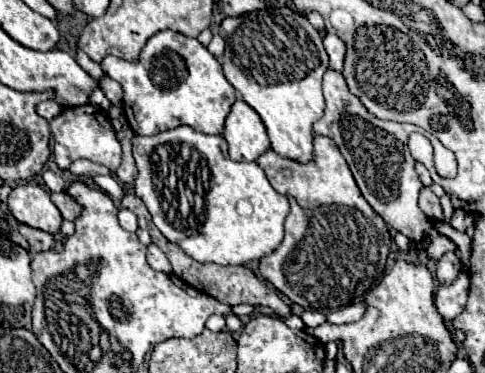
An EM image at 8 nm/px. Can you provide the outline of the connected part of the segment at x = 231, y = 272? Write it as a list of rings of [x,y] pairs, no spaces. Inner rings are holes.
[[[128,192],[128,194],[122,198],[122,206],[128,208],[128,210],[132,210],[132,212],[138,216],[138,224],[150,232],[152,242],[154,242],[156,246],[160,246],[162,252],[168,256],[168,260],[170,260],[170,264],[172,264],[172,268],[174,268],[174,274],[176,274],[180,280],[184,280],[186,284],[190,284],[192,288],[196,288],[196,290],[200,290],[200,292],[206,292],[208,296],[212,296],[212,298],[216,298],[218,302],[228,304],[228,306],[236,306],[236,304],[256,304],[256,306],[268,306],[268,308],[272,308],[280,318],[290,316],[290,308],[278,298],[276,290],[270,288],[264,280],[256,278],[256,274],[254,274],[250,268],[246,268],[246,266],[218,266],[218,264],[210,264],[210,262],[208,262],[208,264],[196,262],[196,260],[190,258],[186,252],[182,252],[182,248],[178,248],[176,244],[168,242],[168,240],[162,236],[162,232],[158,232],[158,228],[154,228],[154,222],[150,220],[150,212],[146,212],[146,206],[142,204],[142,200],[138,200],[138,196],[134,196],[134,194]]]

